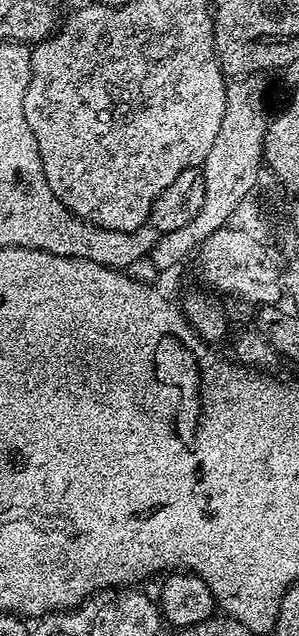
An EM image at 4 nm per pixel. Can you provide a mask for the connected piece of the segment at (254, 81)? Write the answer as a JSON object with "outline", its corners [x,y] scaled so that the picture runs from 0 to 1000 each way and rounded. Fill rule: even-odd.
{"outline":[[[863,116],[846,121],[796,121],[776,124],[759,134],[753,146],[759,148],[756,165],[746,173],[742,193],[729,203],[729,212],[719,217],[716,228],[706,230],[702,241],[676,258],[676,270],[686,283],[686,313],[666,335],[632,352],[615,352],[609,358],[538,368],[518,387],[495,399],[495,410],[532,425],[565,425],[612,410],[619,403],[632,404],[669,390],[672,384],[739,358],[756,357],[776,346],[773,340],[809,329],[819,319],[826,303],[836,294],[863,291],[866,267],[880,261],[876,223],[886,220],[886,206],[896,201],[893,181],[886,182],[886,154],[880,138],[890,121]]]}

